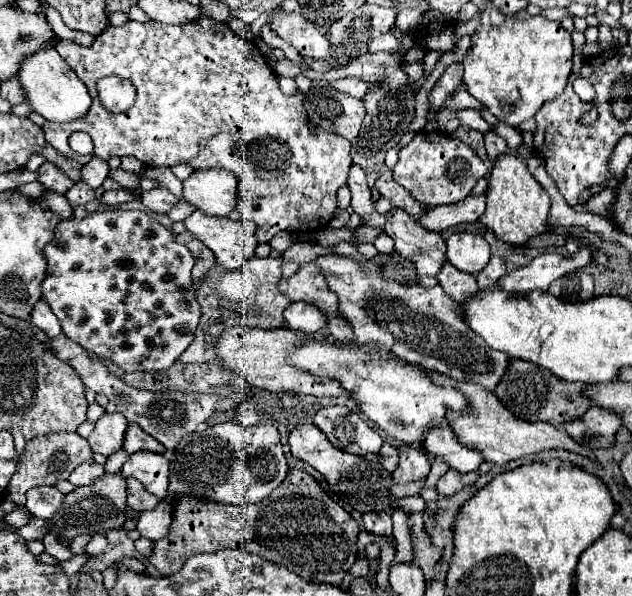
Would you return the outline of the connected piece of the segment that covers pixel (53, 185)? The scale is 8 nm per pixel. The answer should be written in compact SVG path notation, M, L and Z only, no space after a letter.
M45 162L41 164L41 170L39 170L39 182L47 188L47 190L53 190L57 194L65 194L75 182L69 180L55 164L51 162Z

